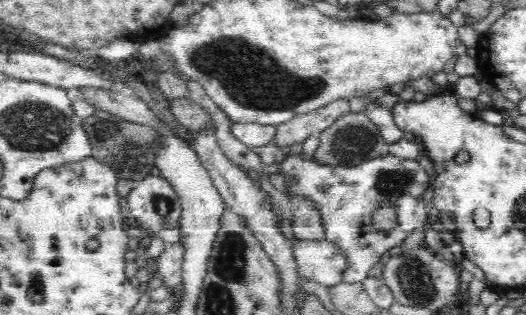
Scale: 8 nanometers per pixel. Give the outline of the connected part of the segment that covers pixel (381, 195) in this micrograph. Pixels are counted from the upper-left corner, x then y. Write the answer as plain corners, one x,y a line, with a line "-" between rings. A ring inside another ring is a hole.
302,150
298,153
285,151
285,159
279,160
276,174
284,180
286,198
300,198
320,213
325,238
336,242
351,263
344,282
366,281
369,270
378,264
385,252
403,244
414,230
426,223
430,181
417,160
402,159
389,153
354,166
332,165
320,162
314,156
304,156
-
384,199
398,205
399,224
393,230
378,233
371,225
371,212

